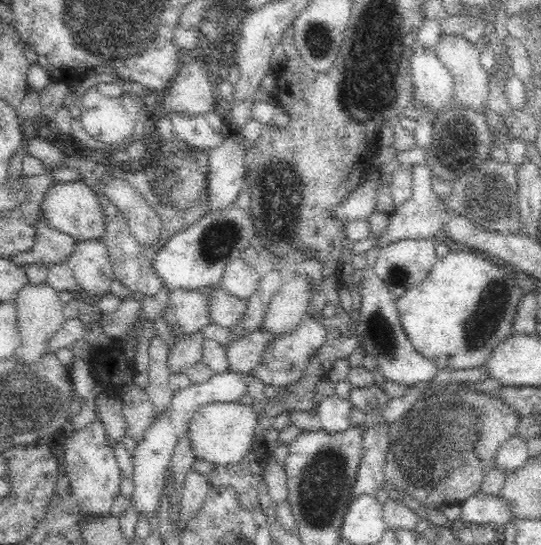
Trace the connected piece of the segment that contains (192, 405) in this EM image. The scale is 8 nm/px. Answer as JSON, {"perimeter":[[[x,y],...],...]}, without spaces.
{"perimeter":[[[232,371],[223,374],[214,374],[208,381],[201,384],[192,384],[188,388],[173,393],[171,414],[169,416],[157,416],[153,424],[147,429],[144,440],[138,442],[133,452],[134,470],[133,482],[135,490],[131,498],[134,514],[140,518],[152,519],[157,515],[160,495],[164,485],[164,472],[167,471],[175,450],[176,441],[188,430],[188,424],[194,411],[202,405],[210,403],[232,403],[240,400],[248,393],[248,379],[254,377],[251,373],[242,374]]]}

